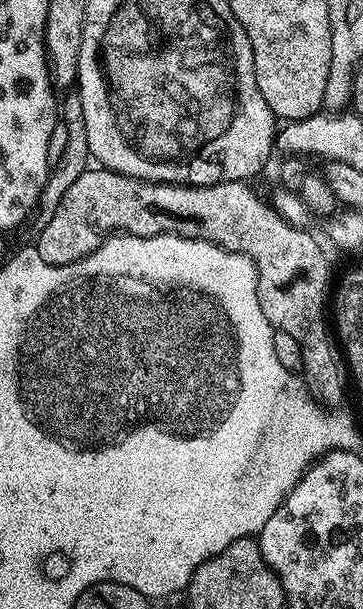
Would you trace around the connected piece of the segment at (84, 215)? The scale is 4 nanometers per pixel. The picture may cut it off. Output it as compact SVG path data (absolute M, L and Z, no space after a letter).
M90 169L83 173L83 177L79 177L79 181L75 181L75 185L71 185L71 189L67 189L67 193L63 193L63 201L59 201L55 217L51 217L51 221L40 228L41 236L37 239L35 254L44 263L62 267L86 259L92 251L100 249L110 235L124 233L143 237L178 235L184 239L202 239L215 247L222 247L224 251L246 255L257 270L257 296L263 317L267 317L274 329L295 337L295 341L299 341L299 349L303 349L303 378L310 395L318 401L341 399L345 395L347 367L331 338L331 327L327 322L327 300L331 295L329 263L311 232L304 231L304 226L286 220L272 202L264 203L249 186L248 182L242 181L216 183L210 187L182 187L175 183L133 179L108 169Z

